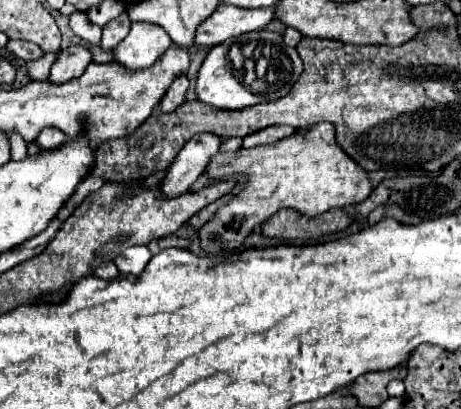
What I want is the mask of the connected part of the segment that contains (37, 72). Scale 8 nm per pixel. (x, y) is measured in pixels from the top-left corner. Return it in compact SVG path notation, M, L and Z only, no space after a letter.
M44 53L42 57L38 57L38 61L28 61L26 69L28 69L32 79L42 81L50 75L50 67L54 61L56 61L56 53Z

